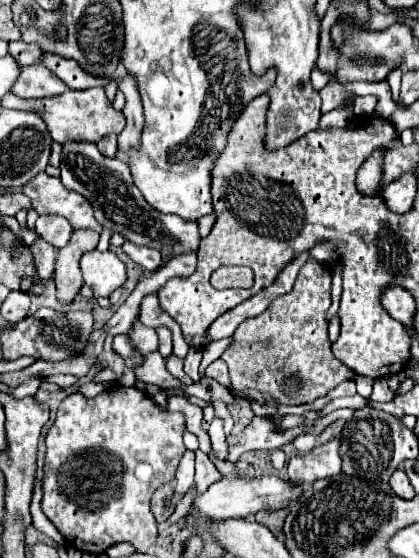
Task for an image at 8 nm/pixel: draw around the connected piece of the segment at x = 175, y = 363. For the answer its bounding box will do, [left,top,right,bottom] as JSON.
[166,355,192,383]

